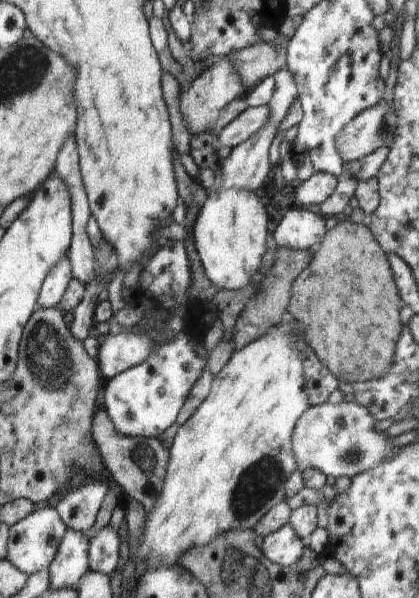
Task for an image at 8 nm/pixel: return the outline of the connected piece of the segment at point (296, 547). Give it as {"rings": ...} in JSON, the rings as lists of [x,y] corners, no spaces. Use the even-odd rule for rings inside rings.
{"rings":[[[286,523],[276,532],[263,538],[262,554],[268,561],[289,567],[301,558],[304,552],[302,539],[294,532],[290,523]]]}

